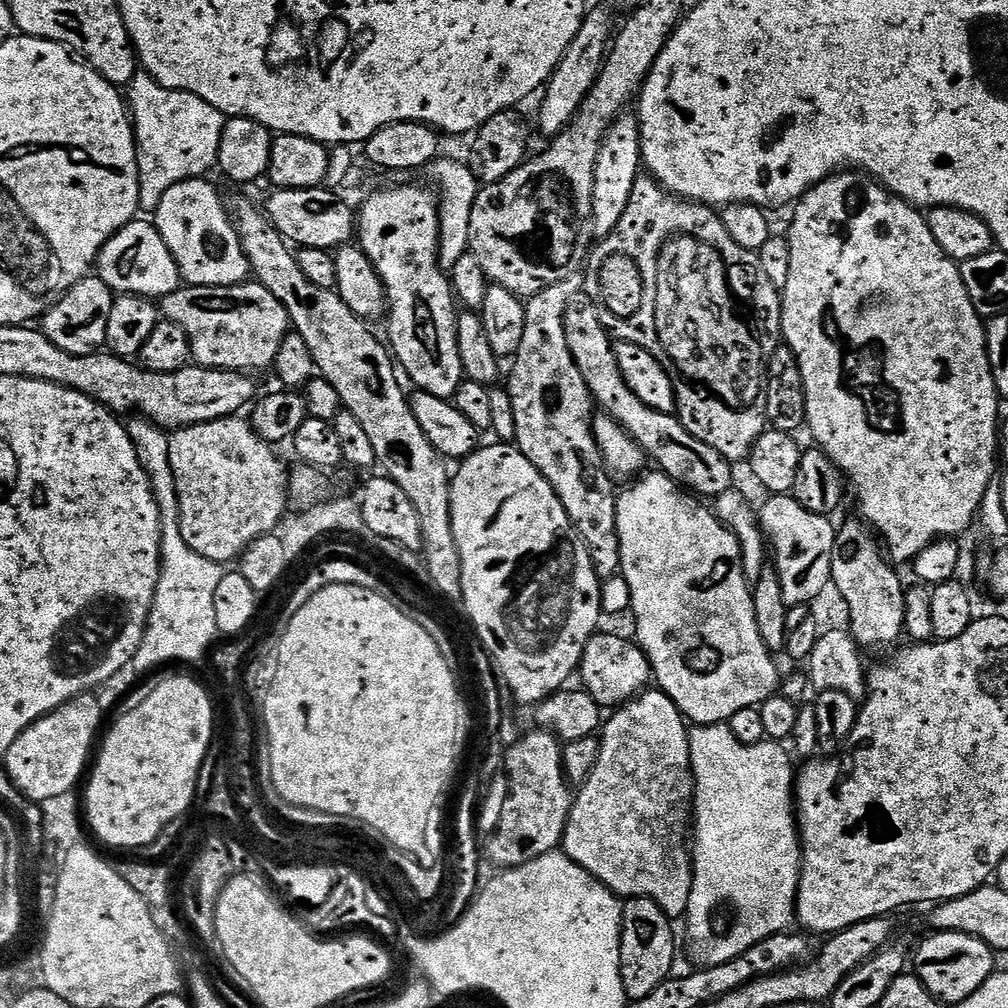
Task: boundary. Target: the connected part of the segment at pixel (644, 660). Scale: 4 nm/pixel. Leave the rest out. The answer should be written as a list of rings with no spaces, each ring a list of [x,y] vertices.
[[[603,632],[590,638],[584,657],[580,660],[578,676],[579,679],[584,679],[583,691],[590,693],[594,702],[600,704],[601,709],[612,710],[627,704],[649,687],[653,679],[652,663],[648,661],[648,656],[639,643]]]

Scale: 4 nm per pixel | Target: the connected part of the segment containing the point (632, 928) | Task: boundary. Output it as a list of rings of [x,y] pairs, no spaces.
[[[633,896],[623,901],[622,930],[620,931],[620,973],[625,997],[629,1001],[646,998],[646,994],[654,994],[658,986],[662,986],[673,975],[672,967],[676,964],[676,936],[672,933],[673,921],[654,902],[645,896]]]

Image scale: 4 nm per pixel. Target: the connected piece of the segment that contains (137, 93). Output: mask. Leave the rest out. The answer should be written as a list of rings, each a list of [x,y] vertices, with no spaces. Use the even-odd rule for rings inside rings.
[[[138,74],[127,85],[126,103],[136,133],[140,212],[152,214],[170,186],[183,180],[207,177],[208,171],[217,167],[226,117],[214,110],[210,102],[189,92],[164,88],[147,74]]]

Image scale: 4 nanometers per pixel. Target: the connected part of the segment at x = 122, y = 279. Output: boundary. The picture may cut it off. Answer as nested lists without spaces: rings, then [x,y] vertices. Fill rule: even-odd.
[[[137,218],[126,225],[121,232],[116,232],[104,244],[98,261],[98,275],[106,282],[106,286],[116,294],[143,296],[145,298],[163,298],[174,294],[182,287],[180,268],[176,265],[174,254],[170,254],[170,246],[162,242],[162,234],[158,234],[155,223]]]

